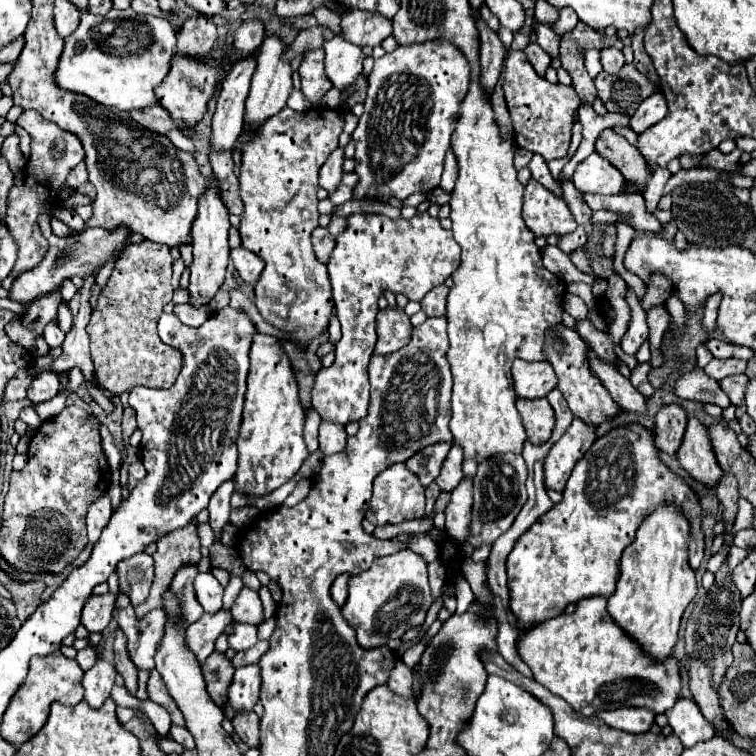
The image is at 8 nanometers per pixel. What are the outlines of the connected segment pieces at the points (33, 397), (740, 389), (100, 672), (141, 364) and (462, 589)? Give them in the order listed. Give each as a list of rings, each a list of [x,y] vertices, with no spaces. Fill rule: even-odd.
[[[40,371],[32,385],[28,387],[28,399],[32,403],[40,403],[40,401],[50,401],[58,395],[60,391],[60,377],[54,371]]]
[[[730,375],[730,377],[724,377],[720,383],[722,383],[722,389],[728,393],[730,401],[734,405],[740,405],[740,401],[744,401],[748,381],[750,379],[746,375]]]
[[[98,659],[96,665],[84,673],[82,677],[84,701],[92,709],[100,709],[102,703],[110,697],[110,691],[114,687],[114,677],[116,677],[116,669],[104,659]]]
[[[144,241],[128,245],[114,263],[114,271],[102,289],[90,325],[90,353],[94,361],[94,379],[110,395],[130,393],[142,385],[152,389],[168,389],[180,369],[182,353],[160,341],[156,323],[164,313],[164,305],[172,301],[172,257],[170,247]]]
[[[462,578],[455,583],[455,596],[457,599],[457,608],[455,613],[462,614],[467,611],[470,603],[475,599],[468,582]]]

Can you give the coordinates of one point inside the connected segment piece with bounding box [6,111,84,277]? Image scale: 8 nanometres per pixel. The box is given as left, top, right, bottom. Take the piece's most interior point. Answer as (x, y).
(55, 153)

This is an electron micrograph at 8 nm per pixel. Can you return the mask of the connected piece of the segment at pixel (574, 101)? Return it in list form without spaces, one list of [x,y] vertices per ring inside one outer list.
[[[514,51],[506,59],[506,77],[504,77],[504,95],[506,105],[514,123],[514,141],[518,147],[540,153],[544,159],[560,159],[568,153],[570,131],[574,125],[572,113],[580,105],[580,99],[572,85],[550,83],[540,77],[524,51]]]

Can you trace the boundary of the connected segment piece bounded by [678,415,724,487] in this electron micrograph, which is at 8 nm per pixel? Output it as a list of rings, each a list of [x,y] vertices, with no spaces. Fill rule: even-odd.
[[[688,415],[688,427],[678,449],[678,461],[694,479],[712,487],[724,475],[716,459],[708,427],[696,415]]]

